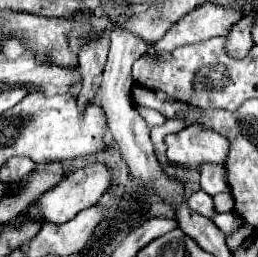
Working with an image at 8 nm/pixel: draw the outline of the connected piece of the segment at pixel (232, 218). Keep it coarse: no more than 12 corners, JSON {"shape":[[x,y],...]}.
{"shape":[[238,212],[218,214],[214,224],[230,234],[242,226]]}

